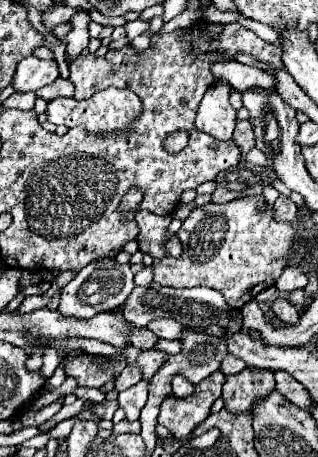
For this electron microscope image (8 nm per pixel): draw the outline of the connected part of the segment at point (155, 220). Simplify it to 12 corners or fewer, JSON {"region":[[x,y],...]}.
{"region":[[139,210],[137,242],[157,260],[181,256],[177,236],[165,238],[171,216]]}

